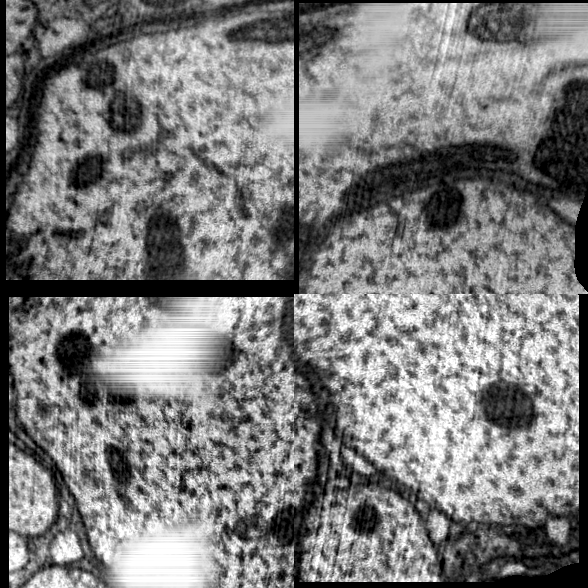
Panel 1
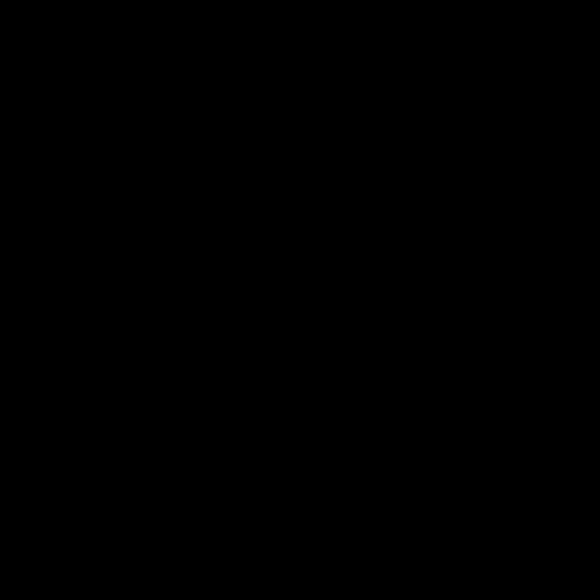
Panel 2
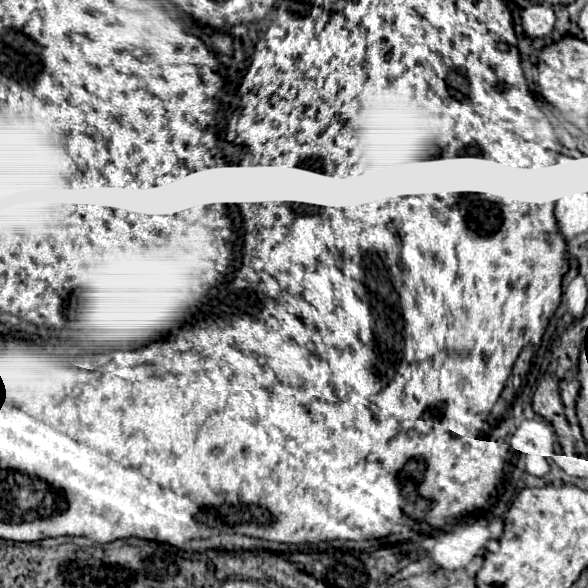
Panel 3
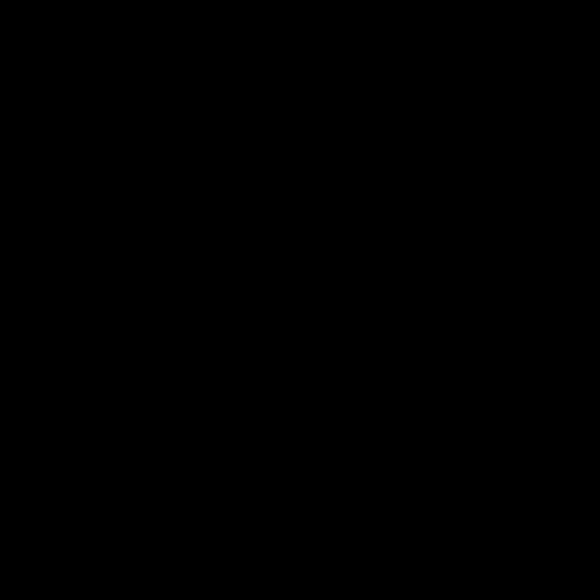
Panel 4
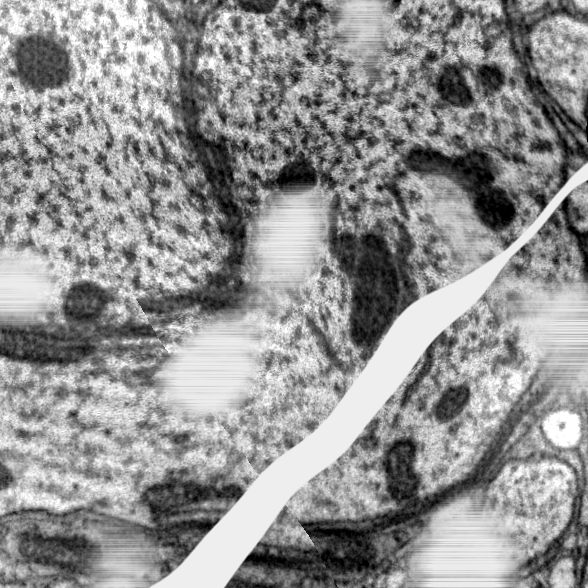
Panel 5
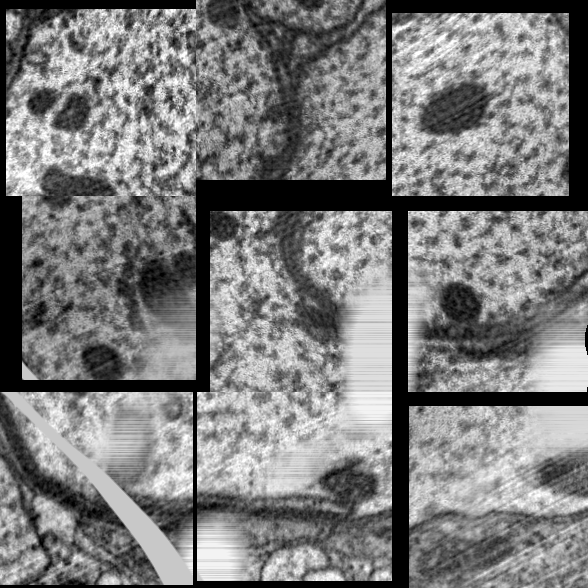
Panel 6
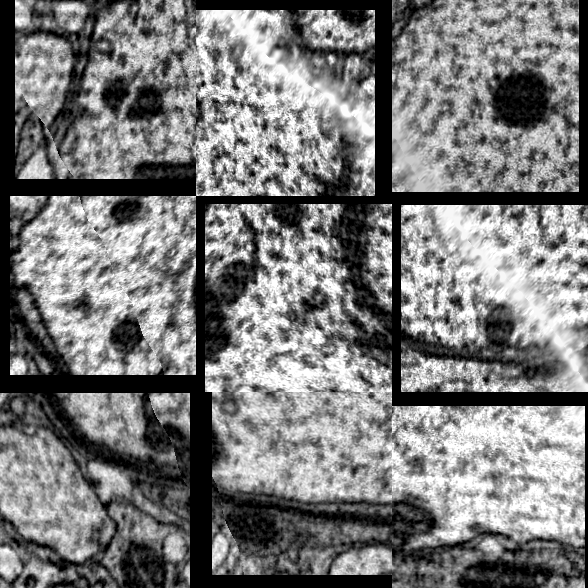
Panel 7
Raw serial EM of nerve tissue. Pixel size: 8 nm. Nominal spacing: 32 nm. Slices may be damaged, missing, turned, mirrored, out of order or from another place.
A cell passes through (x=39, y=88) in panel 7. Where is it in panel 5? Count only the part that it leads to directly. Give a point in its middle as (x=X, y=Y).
(x=577, y=64)

